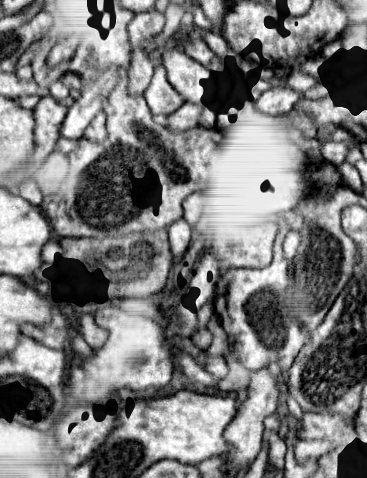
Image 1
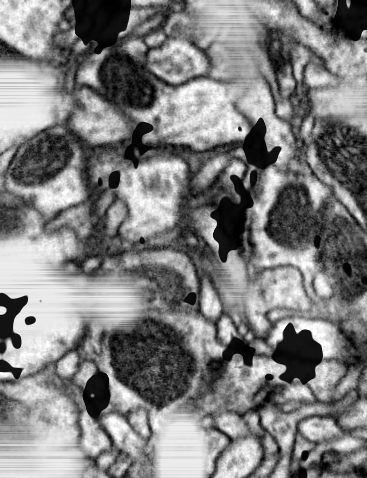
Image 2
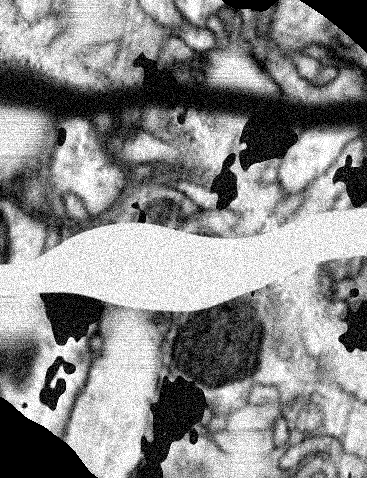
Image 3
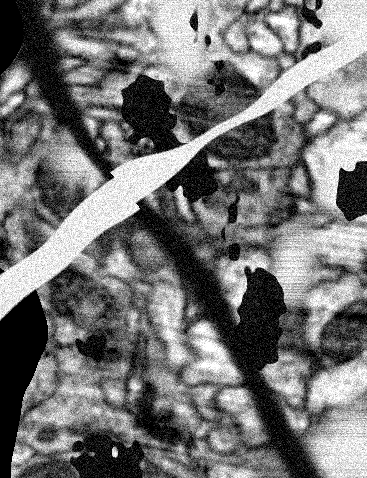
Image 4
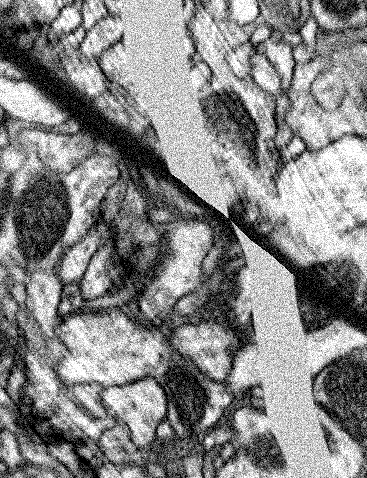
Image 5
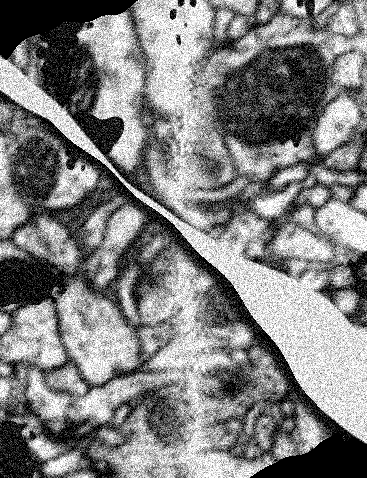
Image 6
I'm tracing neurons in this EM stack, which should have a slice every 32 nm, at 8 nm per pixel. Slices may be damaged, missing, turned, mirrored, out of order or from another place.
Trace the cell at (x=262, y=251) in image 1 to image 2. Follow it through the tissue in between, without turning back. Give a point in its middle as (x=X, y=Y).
(x=275, y=288)

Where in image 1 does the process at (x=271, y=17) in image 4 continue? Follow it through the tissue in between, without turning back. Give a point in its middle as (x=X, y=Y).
(x=49, y=114)

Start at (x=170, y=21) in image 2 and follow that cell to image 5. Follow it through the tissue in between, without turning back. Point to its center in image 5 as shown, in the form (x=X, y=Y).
(x=115, y=438)

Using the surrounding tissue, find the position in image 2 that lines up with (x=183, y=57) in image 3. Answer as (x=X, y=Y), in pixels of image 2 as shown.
(x=366, y=137)

